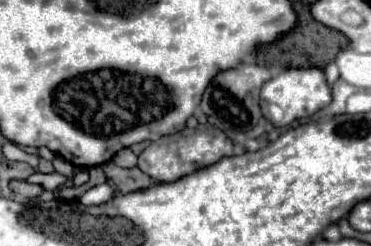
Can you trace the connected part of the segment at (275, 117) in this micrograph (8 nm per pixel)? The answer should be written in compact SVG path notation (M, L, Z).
M285 69L261 87L261 109L273 127L287 127L297 119L305 119L331 103L331 89L319 69Z

